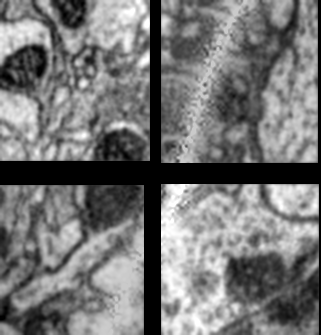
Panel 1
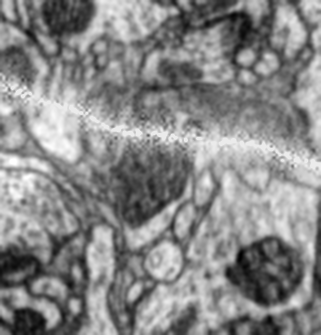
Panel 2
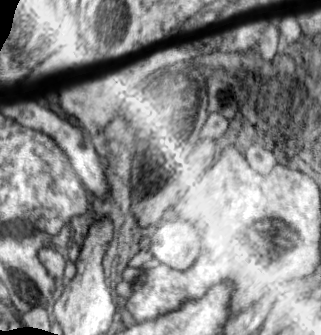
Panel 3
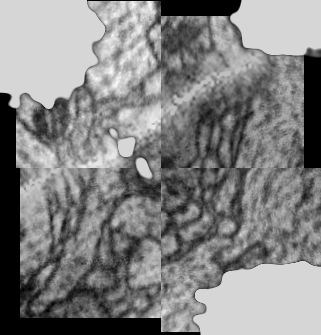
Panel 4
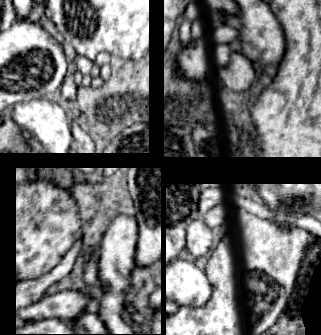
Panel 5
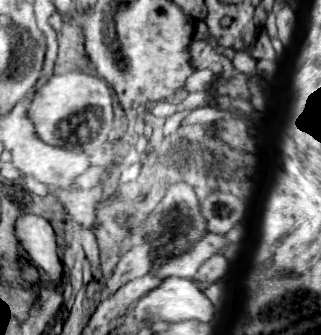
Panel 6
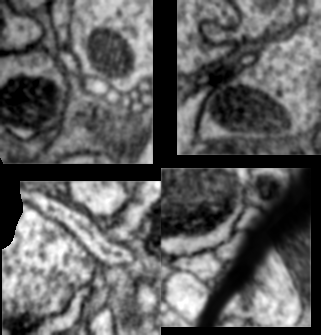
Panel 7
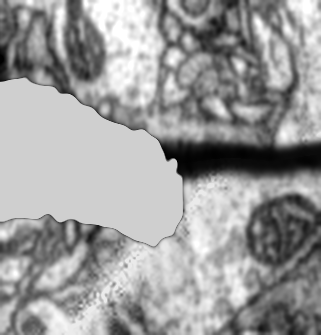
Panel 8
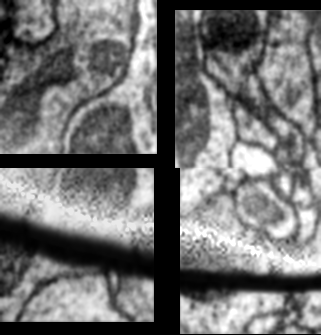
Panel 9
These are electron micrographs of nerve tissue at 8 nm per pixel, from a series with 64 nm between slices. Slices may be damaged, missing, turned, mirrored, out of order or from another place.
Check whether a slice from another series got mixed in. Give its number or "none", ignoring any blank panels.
9

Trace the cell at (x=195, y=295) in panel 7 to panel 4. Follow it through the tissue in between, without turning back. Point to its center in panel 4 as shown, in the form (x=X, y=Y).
(x=151, y=265)

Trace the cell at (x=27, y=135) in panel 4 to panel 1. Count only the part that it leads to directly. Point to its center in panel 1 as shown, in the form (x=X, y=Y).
(x=20, y=111)

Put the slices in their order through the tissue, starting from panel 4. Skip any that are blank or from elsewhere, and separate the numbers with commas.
4, 6, 1, 8, 5, 2, 3, 7

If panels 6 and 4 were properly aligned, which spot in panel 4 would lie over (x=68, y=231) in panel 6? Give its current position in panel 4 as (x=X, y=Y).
(x=63, y=193)

